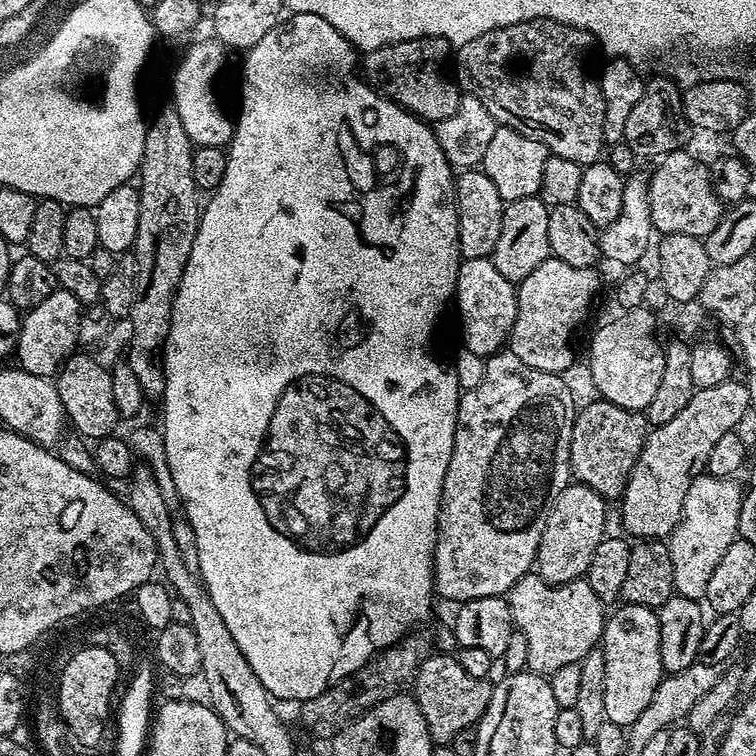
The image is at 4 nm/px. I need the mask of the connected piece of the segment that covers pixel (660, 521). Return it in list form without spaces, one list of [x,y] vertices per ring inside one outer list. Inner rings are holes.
[[[733,378],[718,386],[697,388],[690,402],[670,422],[655,425],[649,431],[644,449],[634,462],[634,470],[626,482],[624,495],[618,501],[623,531],[632,538],[658,540],[671,536],[682,518],[682,502],[690,482],[705,471],[710,450],[714,450],[722,434],[735,429],[738,418],[750,407],[747,383]],[[632,535],[632,536],[631,536]]]

